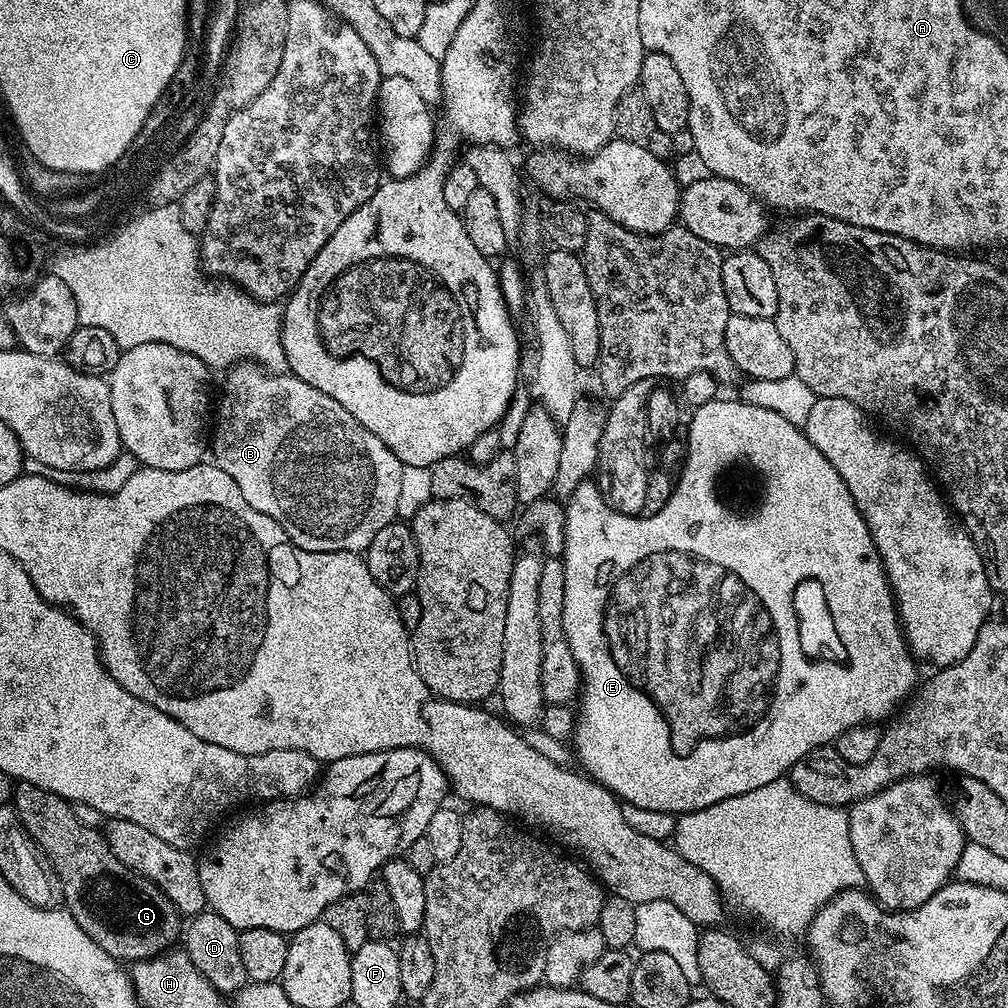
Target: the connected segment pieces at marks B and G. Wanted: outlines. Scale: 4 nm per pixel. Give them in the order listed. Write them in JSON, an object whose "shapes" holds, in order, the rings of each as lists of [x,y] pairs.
{"shapes":[[[[251,362],[232,365],[227,369],[225,376],[228,377],[224,380],[224,393],[220,396],[220,405],[217,403],[214,408],[216,433],[212,432],[210,436],[210,456],[219,468],[226,470],[226,474],[234,478],[238,490],[242,490],[242,498],[246,498],[246,502],[250,502],[254,510],[262,510],[262,514],[274,518],[274,522],[278,522],[278,526],[282,526],[282,530],[286,530],[289,538],[298,546],[302,546],[302,550],[359,553],[367,550],[370,542],[374,542],[374,534],[378,534],[382,526],[391,524],[397,519],[398,498],[401,493],[404,468],[399,458],[384,445],[382,438],[370,434],[370,430],[366,430],[366,426],[362,426],[362,422],[354,418],[354,414],[349,414],[339,402],[334,402],[330,394],[322,394],[322,390],[302,382],[297,376],[270,372],[267,368],[261,368],[260,365]]],[[[22,780],[15,785],[10,804],[16,809],[20,824],[28,831],[33,842],[48,855],[52,869],[58,874],[64,891],[63,907],[74,918],[74,922],[78,922],[78,926],[82,926],[82,930],[86,930],[86,934],[90,934],[90,938],[94,938],[94,942],[106,950],[106,954],[121,962],[139,962],[171,949],[175,945],[172,943],[181,939],[182,917],[174,902],[166,898],[166,894],[154,882],[122,866],[122,862],[114,858],[110,846],[104,841],[103,831],[82,826],[76,817],[75,807],[69,801],[42,786]]]]}

